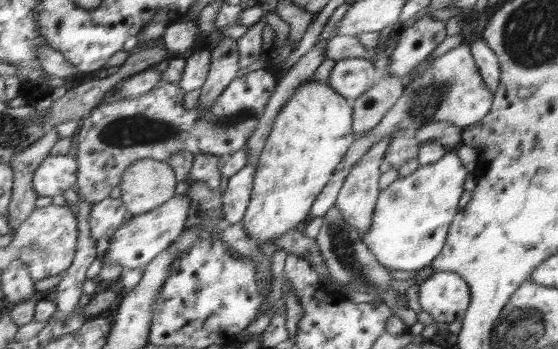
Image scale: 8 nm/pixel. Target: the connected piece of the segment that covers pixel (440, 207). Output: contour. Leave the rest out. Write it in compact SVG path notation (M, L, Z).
M448 150L437 162L419 166L414 173L396 178L387 188L381 190L375 203L372 223L361 238L376 257L376 261L386 269L396 271L418 271L432 265L447 244L446 237L458 212L458 200L464 192L462 186L466 176L466 168L462 166L456 151Z

